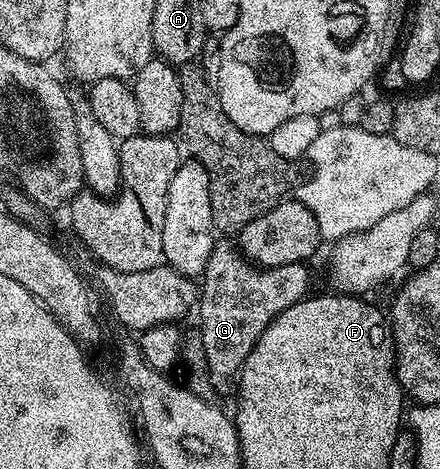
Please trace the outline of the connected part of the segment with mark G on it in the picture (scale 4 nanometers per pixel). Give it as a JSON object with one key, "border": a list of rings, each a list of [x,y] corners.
{"border":[[[224,240],[217,241],[216,246],[210,252],[210,256],[206,260],[206,268],[202,275],[202,281],[198,286],[198,310],[200,308],[200,336],[198,336],[198,343],[202,351],[202,362],[208,365],[208,382],[220,394],[228,394],[237,389],[240,371],[244,368],[244,361],[246,356],[250,356],[250,352],[254,348],[254,344],[262,336],[262,332],[266,332],[266,328],[274,319],[282,312],[286,312],[286,308],[290,308],[294,304],[298,304],[302,299],[309,297],[312,286],[312,274],[307,269],[309,268],[305,263],[295,262],[294,264],[286,264],[285,266],[265,266],[263,268],[256,265],[254,262],[249,262],[244,257],[243,253],[235,245],[232,246]]]}

